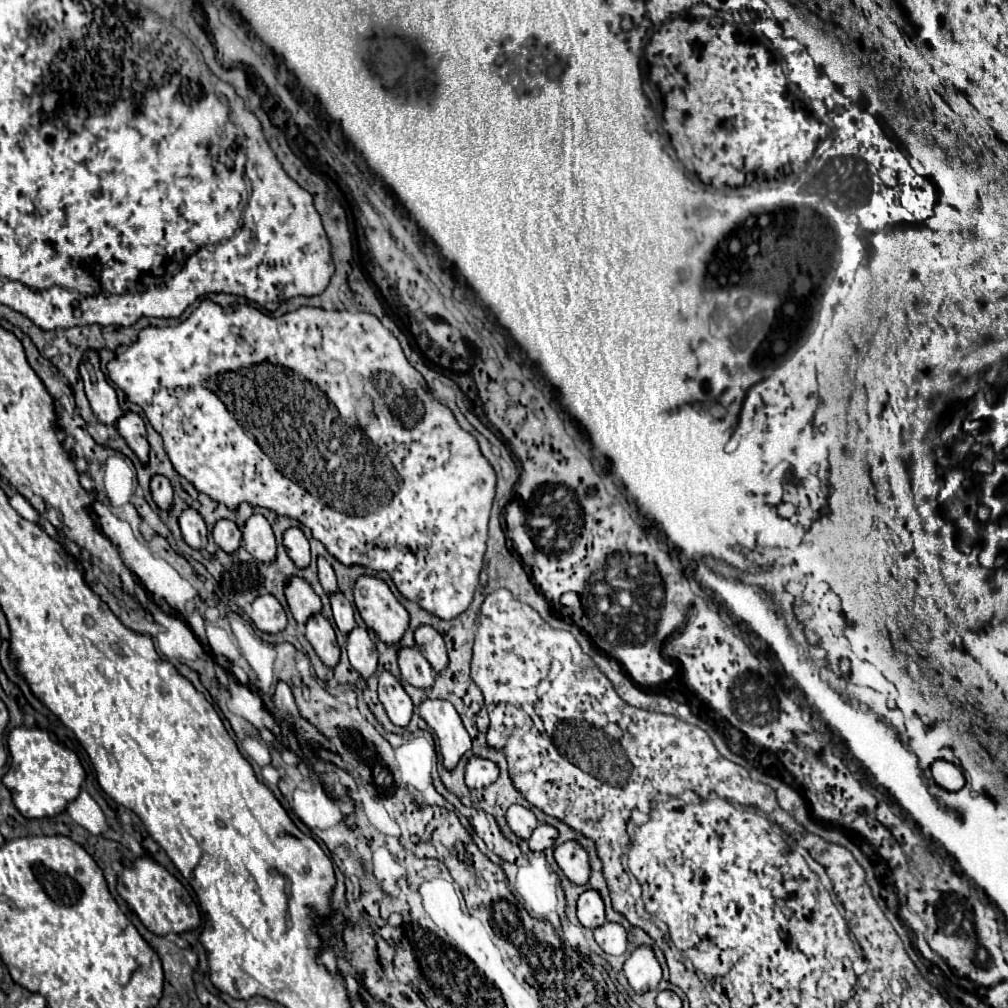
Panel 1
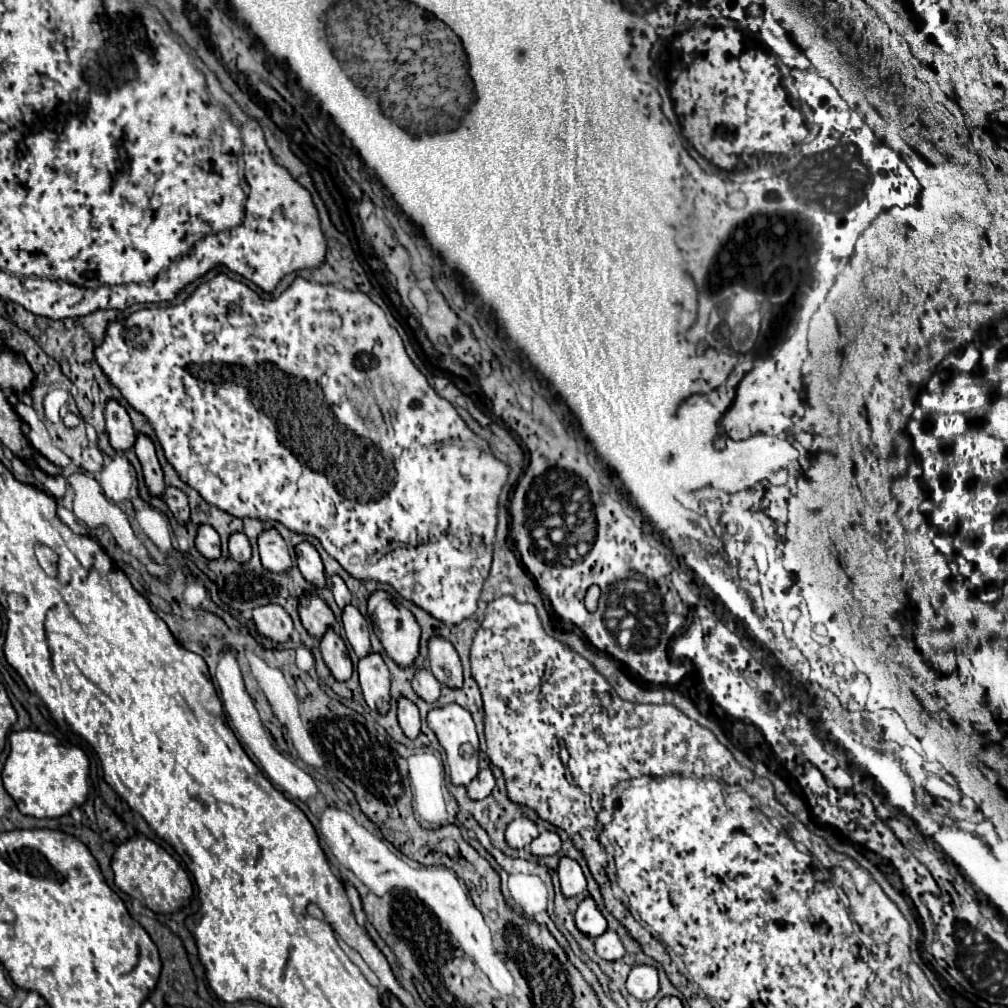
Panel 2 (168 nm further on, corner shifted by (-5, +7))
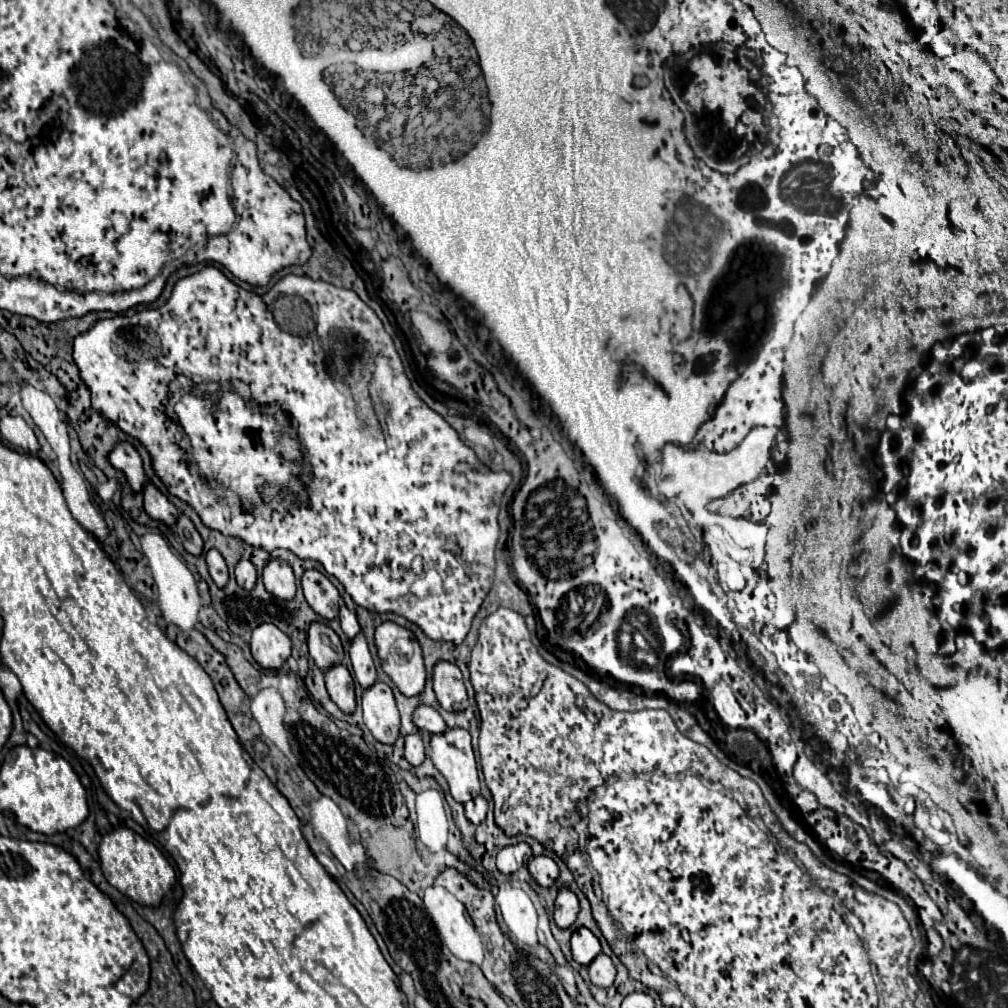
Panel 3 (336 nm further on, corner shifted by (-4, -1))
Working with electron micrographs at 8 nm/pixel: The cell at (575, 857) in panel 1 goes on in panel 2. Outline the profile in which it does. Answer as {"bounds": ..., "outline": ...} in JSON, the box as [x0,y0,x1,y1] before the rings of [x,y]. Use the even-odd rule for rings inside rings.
{"bounds":[558,856,586,898],"outline":[[[568,856],[560,858],[558,878],[560,878],[560,890],[564,898],[574,898],[586,890],[586,878],[582,874],[582,868],[578,866],[576,860]]]}

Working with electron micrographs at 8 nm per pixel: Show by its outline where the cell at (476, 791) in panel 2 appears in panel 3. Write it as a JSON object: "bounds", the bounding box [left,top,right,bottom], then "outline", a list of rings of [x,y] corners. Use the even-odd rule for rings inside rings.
{"bounds":[465,794,487,824],"outline":[[[479,794],[475,796],[475,800],[469,800],[465,804],[465,816],[473,822],[473,824],[481,824],[485,820],[487,814],[487,800]]]}

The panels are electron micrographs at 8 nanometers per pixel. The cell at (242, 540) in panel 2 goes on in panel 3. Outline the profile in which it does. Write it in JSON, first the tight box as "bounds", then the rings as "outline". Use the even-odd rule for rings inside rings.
{"bounds":[235,560,257,590],"outline":[[[239,560],[239,564],[235,566],[235,578],[237,578],[237,584],[245,590],[251,590],[255,586],[257,570],[251,564],[251,560]]]}

